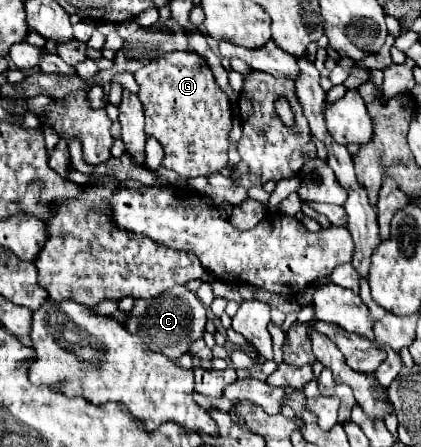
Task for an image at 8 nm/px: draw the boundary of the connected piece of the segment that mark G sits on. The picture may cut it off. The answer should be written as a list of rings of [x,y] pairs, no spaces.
[[[191,51],[163,55],[139,69],[135,81],[139,83],[139,99],[145,109],[145,133],[155,137],[165,151],[163,167],[183,177],[199,177],[217,173],[227,165],[227,133],[231,131],[229,99],[201,55]]]

